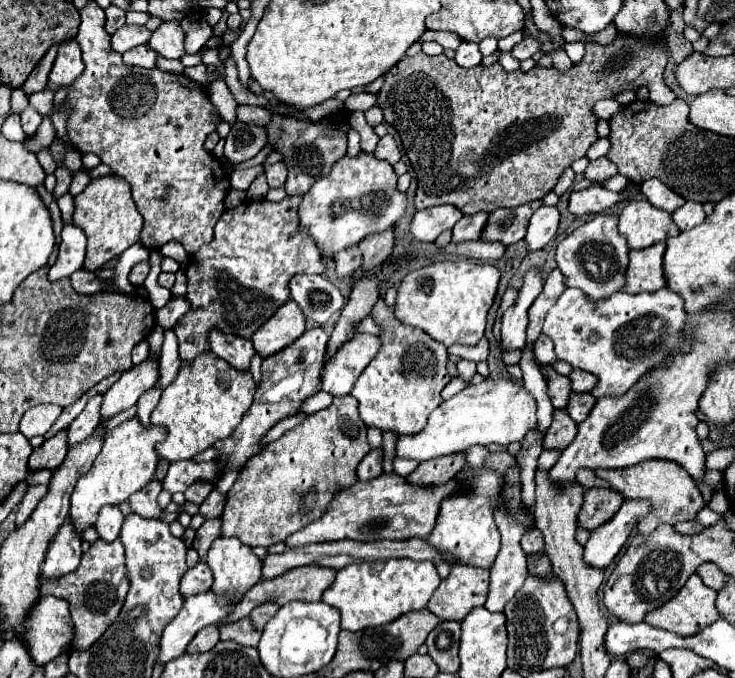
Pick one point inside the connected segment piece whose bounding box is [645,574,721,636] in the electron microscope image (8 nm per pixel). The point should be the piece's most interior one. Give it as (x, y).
(693, 609)

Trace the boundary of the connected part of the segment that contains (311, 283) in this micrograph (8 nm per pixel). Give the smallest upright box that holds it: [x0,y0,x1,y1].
[289,276,343,326]

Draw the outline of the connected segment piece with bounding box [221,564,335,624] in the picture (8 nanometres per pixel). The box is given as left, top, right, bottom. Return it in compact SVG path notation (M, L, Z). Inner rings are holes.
M309 564L309 566L299 566L299 568L293 568L273 580L265 580L265 582L259 582L257 586L253 586L245 596L243 600L235 606L233 614L229 618L225 618L221 624L225 622L231 622L231 620L239 620L239 618L245 618L249 616L249 612L257 606L257 604L263 604L263 602L275 602L279 606L291 602L291 600L307 600L307 602L317 602L321 600L323 592L333 584L335 580L335 570L331 568L325 568L325 566L317 566L317 564Z

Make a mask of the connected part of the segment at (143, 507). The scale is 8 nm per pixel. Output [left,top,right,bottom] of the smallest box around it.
[129,480,161,518]

